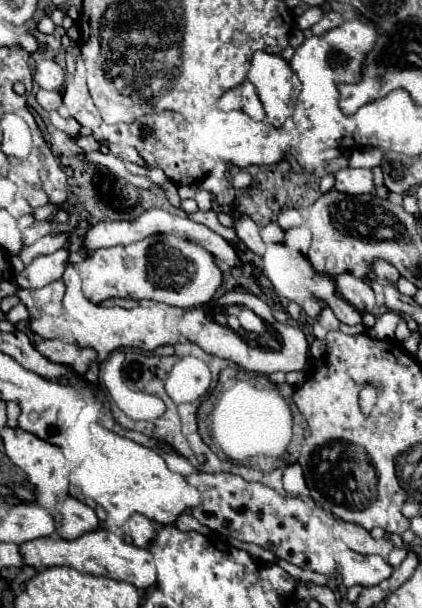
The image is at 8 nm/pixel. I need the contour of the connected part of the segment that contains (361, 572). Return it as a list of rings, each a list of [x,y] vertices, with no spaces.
[[[352,550],[338,556],[338,568],[342,570],[342,578],[348,588],[354,584],[376,586],[382,580],[388,580],[394,572],[394,568],[382,556],[362,556]]]

